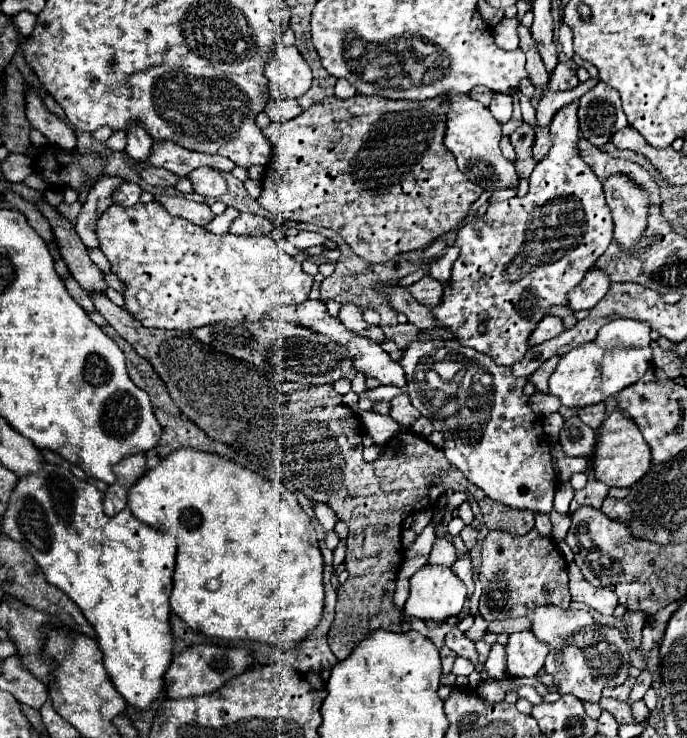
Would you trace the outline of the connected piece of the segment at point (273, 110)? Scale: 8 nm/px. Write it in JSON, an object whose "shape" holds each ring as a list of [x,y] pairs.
{"shape":[[[270,100],[266,106],[266,114],[270,116],[272,122],[286,122],[298,116],[302,108],[298,106],[296,100]]]}

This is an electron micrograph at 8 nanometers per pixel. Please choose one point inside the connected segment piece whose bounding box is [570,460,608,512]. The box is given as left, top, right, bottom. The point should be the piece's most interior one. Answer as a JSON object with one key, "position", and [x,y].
{"position":[593,494]}

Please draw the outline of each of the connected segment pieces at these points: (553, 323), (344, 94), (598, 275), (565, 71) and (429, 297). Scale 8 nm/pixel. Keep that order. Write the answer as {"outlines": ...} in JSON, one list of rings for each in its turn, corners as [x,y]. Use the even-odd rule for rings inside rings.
{"outlines":[[[[546,316],[546,320],[542,320],[542,324],[538,324],[538,328],[534,330],[534,336],[530,336],[530,346],[542,344],[550,338],[556,338],[564,332],[564,322],[558,316]]],[[[346,80],[336,82],[336,86],[334,86],[334,96],[336,98],[352,98],[354,94],[356,94],[356,90],[350,82],[346,82]]],[[[590,268],[584,276],[584,280],[570,292],[570,304],[572,310],[590,310],[594,308],[610,290],[610,276],[606,270]]],[[[560,62],[554,72],[550,74],[550,82],[548,82],[548,88],[550,90],[570,90],[578,84],[578,78],[576,78],[576,72],[572,68],[568,68],[566,62]]],[[[424,276],[422,280],[408,286],[408,292],[412,298],[424,306],[434,306],[442,298],[442,284],[430,276]]]]}

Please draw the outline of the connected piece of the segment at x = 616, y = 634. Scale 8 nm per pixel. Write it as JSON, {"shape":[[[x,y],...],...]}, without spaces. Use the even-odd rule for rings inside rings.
{"shape":[[[554,604],[530,608],[526,618],[538,640],[552,646],[544,670],[554,676],[560,694],[574,694],[580,700],[598,702],[602,688],[618,686],[628,678],[628,644],[620,630],[598,626],[586,610],[564,610]]]}

